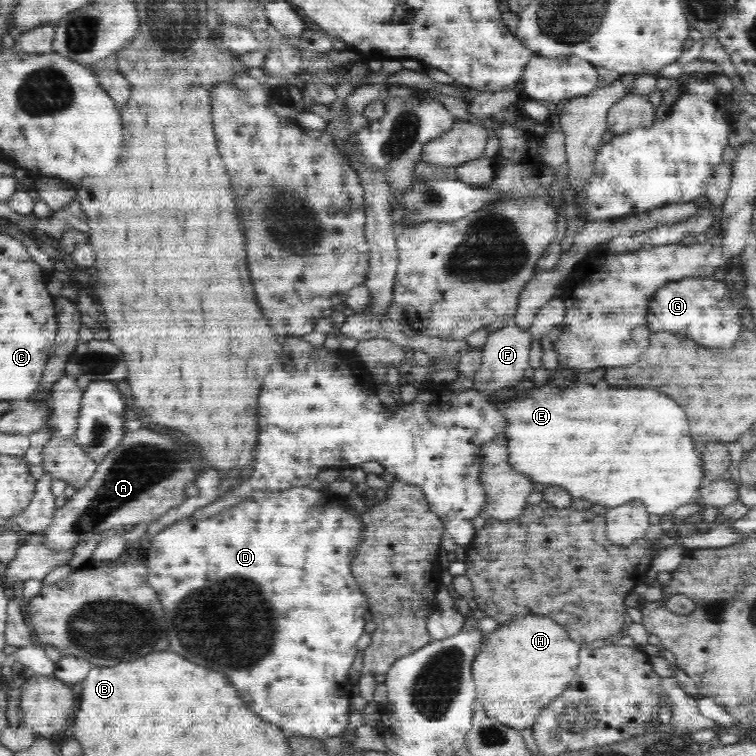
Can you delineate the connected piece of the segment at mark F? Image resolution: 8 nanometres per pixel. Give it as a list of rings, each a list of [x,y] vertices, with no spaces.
[[[509,324],[501,329],[490,333],[487,341],[481,348],[482,364],[480,370],[474,374],[474,389],[490,395],[500,392],[508,386],[516,386],[524,380],[524,371],[528,368],[530,343],[532,337],[528,331],[520,329],[516,324]]]

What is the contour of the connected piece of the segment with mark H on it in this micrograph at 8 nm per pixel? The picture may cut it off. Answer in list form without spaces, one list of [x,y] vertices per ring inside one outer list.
[[[528,615],[511,620],[501,624],[496,630],[486,633],[483,640],[487,640],[486,646],[475,656],[475,663],[472,664],[477,701],[484,706],[484,712],[488,717],[510,728],[519,731],[531,728],[542,708],[547,707],[552,700],[560,696],[577,675],[578,652],[582,646],[568,636],[564,627],[548,617]]]

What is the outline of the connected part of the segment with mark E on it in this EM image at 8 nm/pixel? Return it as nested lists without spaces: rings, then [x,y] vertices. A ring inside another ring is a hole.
[[[578,383],[567,388],[564,392],[560,392],[558,396],[556,394],[556,392],[552,391],[552,388],[545,388],[542,385],[542,388],[538,388],[538,390],[534,388],[530,396],[500,404],[500,413],[508,416],[508,426],[503,429],[502,433],[508,440],[508,449],[511,450],[511,464],[514,466],[515,472],[530,476],[534,483],[545,487],[561,486],[569,492],[569,495],[574,500],[584,498],[584,500],[588,500],[592,504],[601,504],[608,509],[632,502],[632,500],[640,500],[646,505],[649,515],[656,514],[656,516],[660,516],[660,514],[666,514],[666,512],[672,513],[678,506],[681,507],[683,504],[688,504],[694,500],[696,490],[704,482],[704,480],[700,480],[702,478],[702,462],[696,456],[694,444],[690,440],[690,434],[688,434],[686,414],[670,396],[664,396],[664,394],[660,394],[656,390],[648,390],[648,388],[606,388],[606,390],[600,392],[594,386],[588,386],[588,384],[580,384],[578,386]]]

